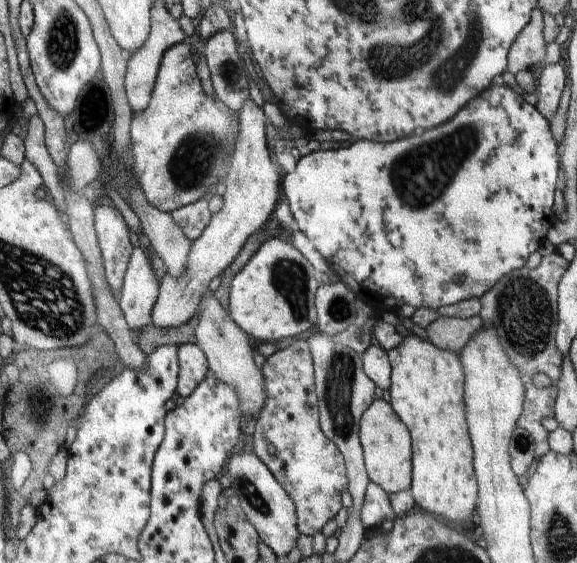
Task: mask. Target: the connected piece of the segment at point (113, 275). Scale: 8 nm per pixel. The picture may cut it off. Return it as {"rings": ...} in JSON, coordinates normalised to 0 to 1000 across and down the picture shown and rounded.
{"rings":[[[165,364],[161,380],[184,501],[203,522],[211,512],[231,440],[222,400],[201,368]]]}

